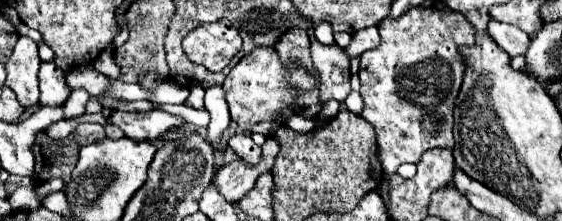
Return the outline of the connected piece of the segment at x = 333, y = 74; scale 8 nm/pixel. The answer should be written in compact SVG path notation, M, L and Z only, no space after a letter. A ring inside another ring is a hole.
M317 39L311 43L311 57L317 69L321 101L345 101L351 93L349 87L349 59L337 45L321 45Z

